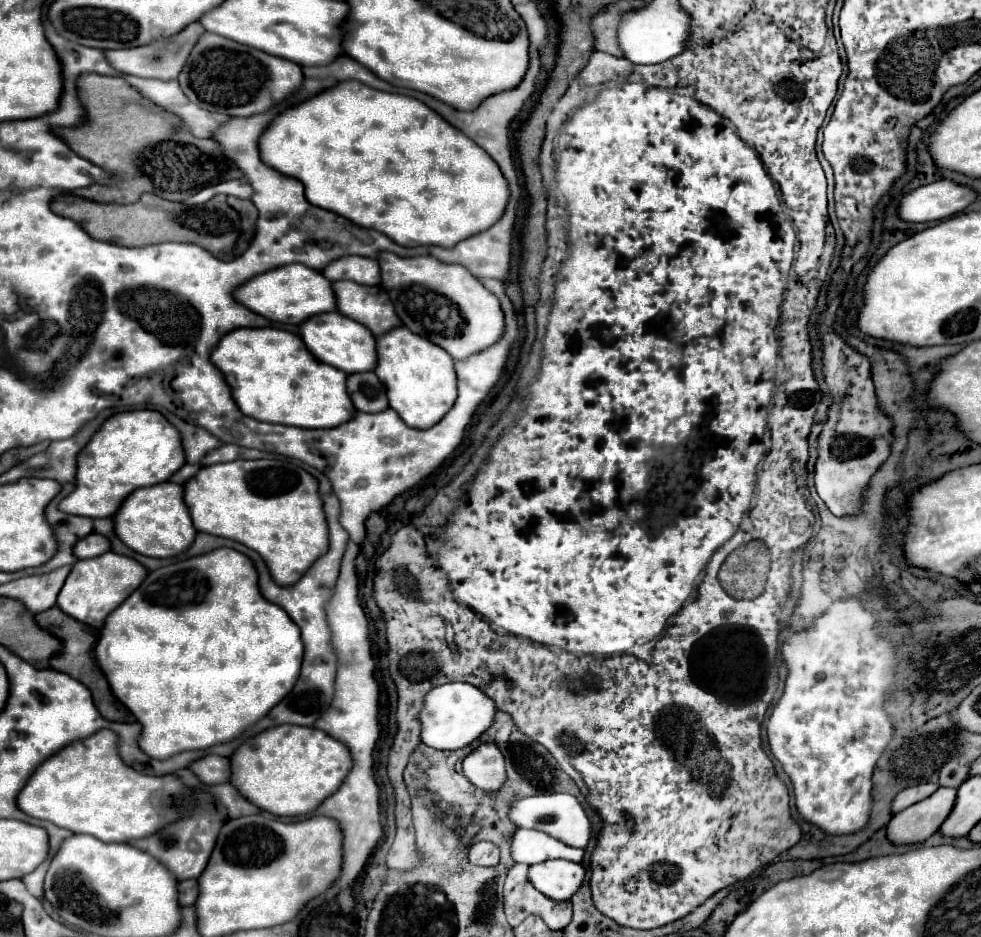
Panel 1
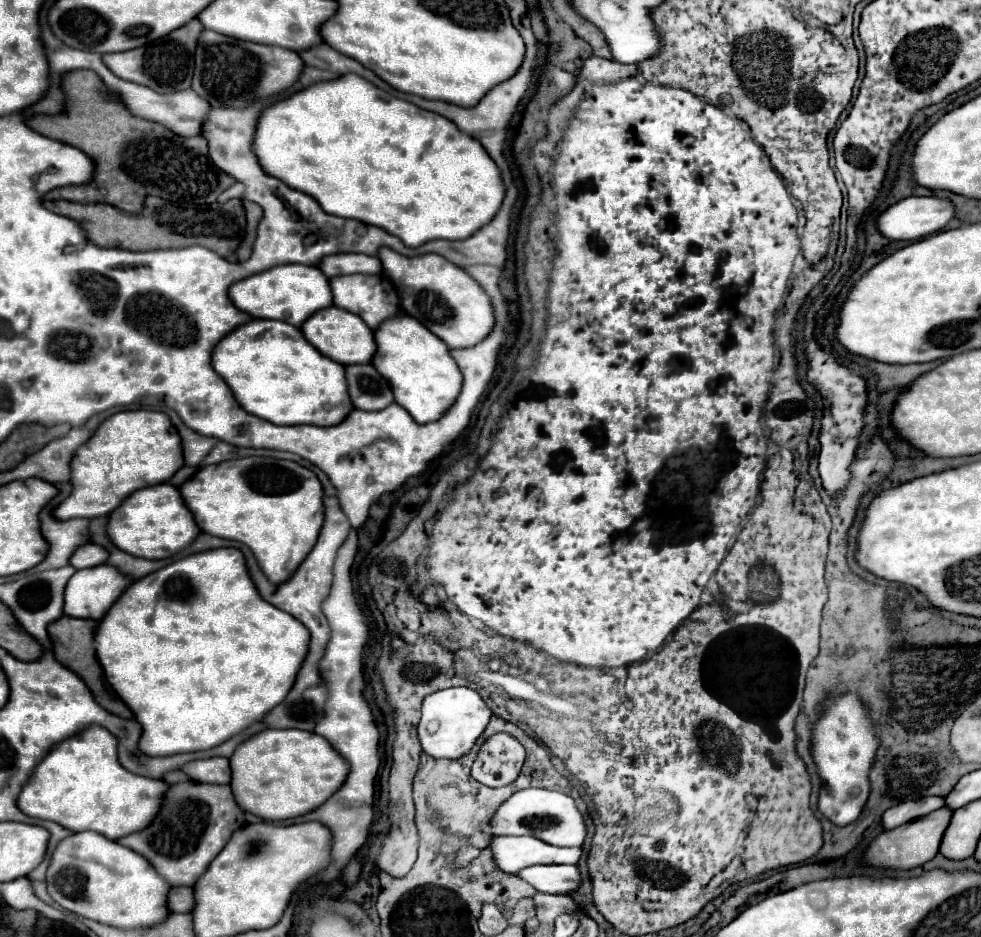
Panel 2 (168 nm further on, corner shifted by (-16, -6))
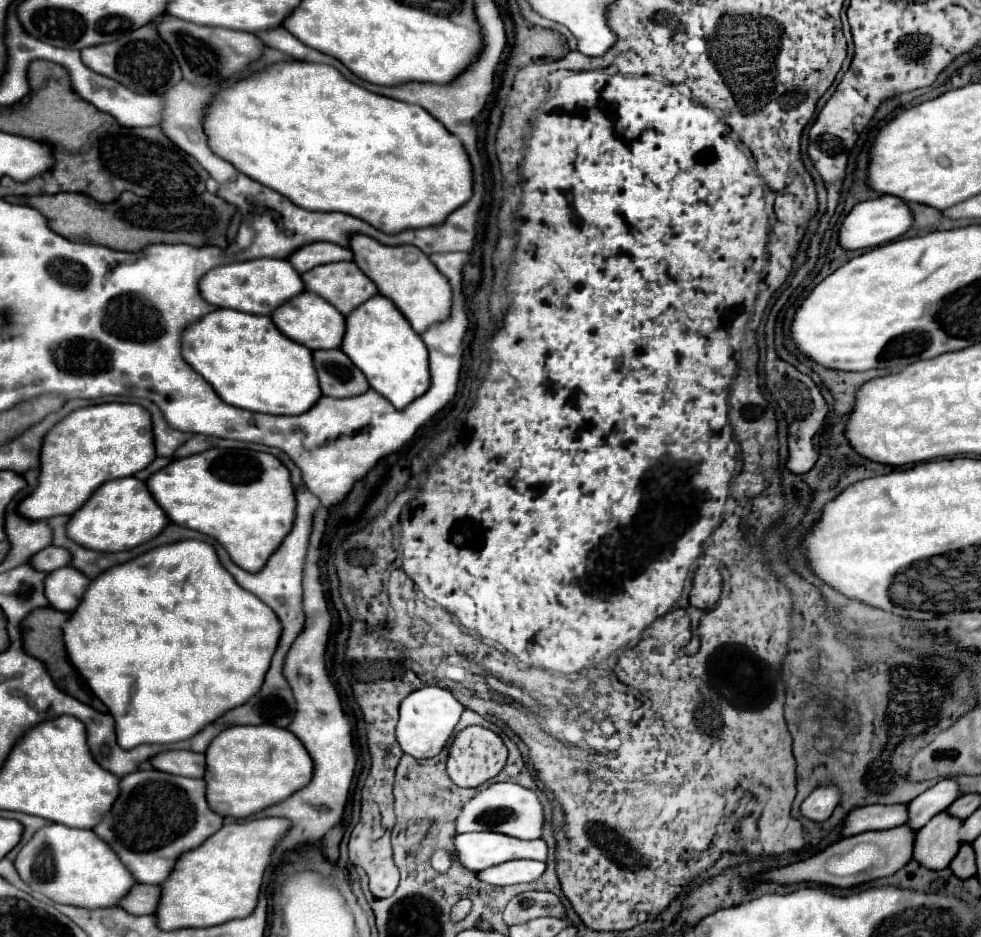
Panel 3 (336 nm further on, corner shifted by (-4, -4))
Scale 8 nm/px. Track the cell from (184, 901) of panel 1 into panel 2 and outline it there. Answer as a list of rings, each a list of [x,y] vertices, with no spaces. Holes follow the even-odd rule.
[[[172,888],[168,896],[168,906],[172,912],[192,912],[194,890],[192,888]]]

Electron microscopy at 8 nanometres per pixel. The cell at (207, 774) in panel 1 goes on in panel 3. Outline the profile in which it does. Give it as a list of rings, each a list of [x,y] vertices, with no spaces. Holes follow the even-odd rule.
[[[168,750],[160,752],[150,758],[152,766],[156,770],[164,770],[168,774],[180,774],[188,778],[202,778],[206,764],[204,754],[190,752],[190,750]]]

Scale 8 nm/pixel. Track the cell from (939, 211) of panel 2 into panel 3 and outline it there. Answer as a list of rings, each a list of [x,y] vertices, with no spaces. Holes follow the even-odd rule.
[[[880,196],[880,198],[874,198],[874,200],[860,202],[848,212],[848,216],[844,218],[844,222],[840,226],[838,242],[844,250],[876,248],[880,244],[896,240],[910,226],[912,226],[912,214],[910,214],[906,202],[902,202],[900,198],[894,198],[894,196]]]

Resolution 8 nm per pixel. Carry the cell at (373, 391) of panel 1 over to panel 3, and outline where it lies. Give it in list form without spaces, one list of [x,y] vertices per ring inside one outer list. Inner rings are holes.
[[[314,350],[314,366],[324,396],[348,398],[366,392],[368,380],[342,350]]]

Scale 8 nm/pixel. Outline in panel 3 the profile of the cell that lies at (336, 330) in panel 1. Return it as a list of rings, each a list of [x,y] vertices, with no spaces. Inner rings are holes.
[[[304,290],[304,294],[300,294],[300,298],[292,298],[292,302],[288,302],[288,306],[280,306],[280,310],[276,310],[276,314],[270,318],[282,334],[286,334],[290,340],[304,344],[310,350],[338,348],[344,338],[344,330],[346,330],[344,316],[332,304],[324,302],[320,296],[316,296],[308,290]]]

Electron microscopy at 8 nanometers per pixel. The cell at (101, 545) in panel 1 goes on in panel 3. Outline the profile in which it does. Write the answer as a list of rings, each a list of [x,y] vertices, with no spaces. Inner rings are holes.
[[[48,546],[44,550],[40,550],[40,554],[34,554],[32,556],[32,568],[34,570],[40,570],[40,572],[52,572],[56,568],[62,568],[62,566],[68,566],[70,562],[70,554],[68,550],[64,548],[56,548],[56,546]]]

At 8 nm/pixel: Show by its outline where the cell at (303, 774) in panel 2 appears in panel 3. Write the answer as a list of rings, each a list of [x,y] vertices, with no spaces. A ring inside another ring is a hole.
[[[230,726],[208,744],[204,756],[208,766],[208,774],[204,774],[208,806],[220,816],[248,818],[288,798],[312,778],[312,758],[300,740],[286,728]]]

